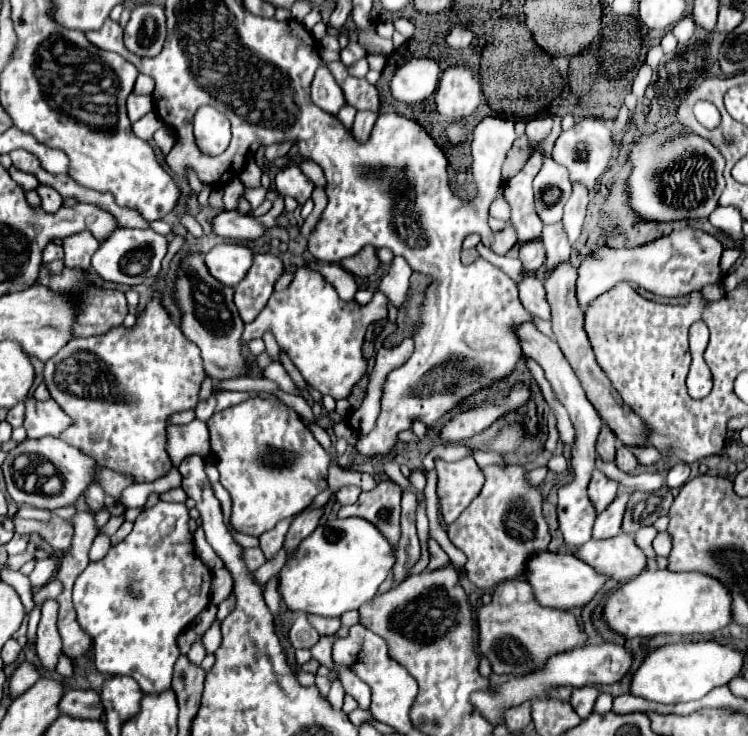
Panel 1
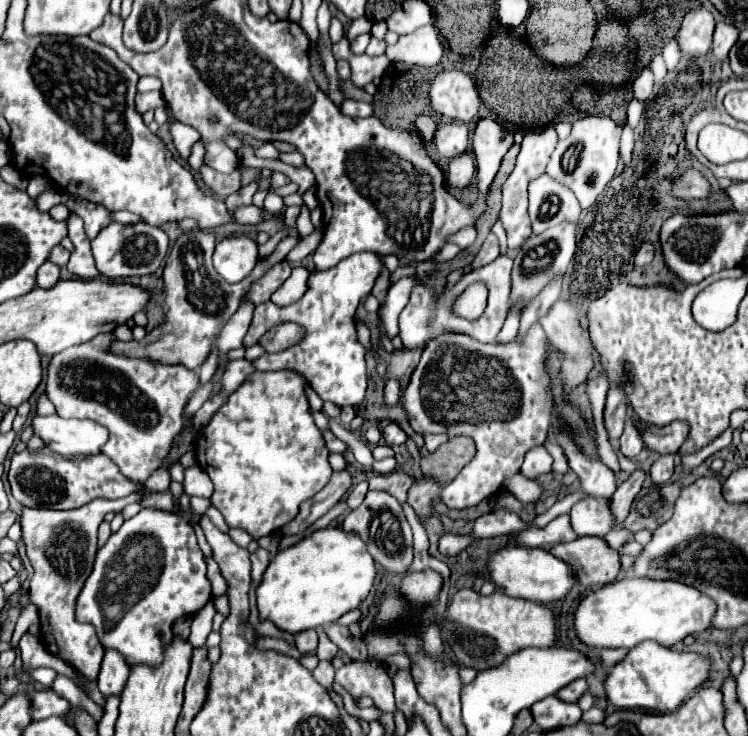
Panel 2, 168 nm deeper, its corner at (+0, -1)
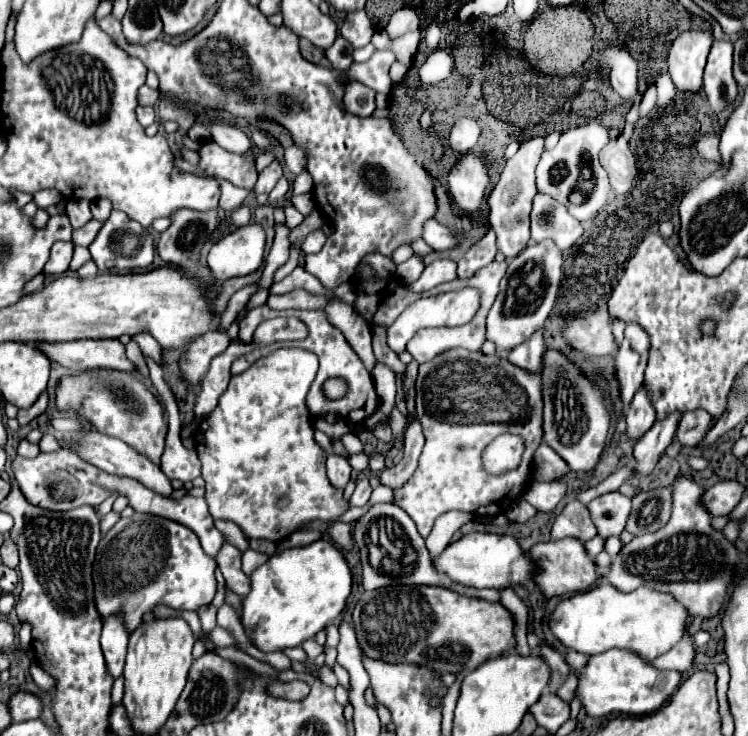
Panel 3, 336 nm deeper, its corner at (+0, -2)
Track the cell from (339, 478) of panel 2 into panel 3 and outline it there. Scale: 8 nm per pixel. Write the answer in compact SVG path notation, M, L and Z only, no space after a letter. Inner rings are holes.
M329 454L327 456L327 476L333 486L345 488L345 484L351 480L351 466L349 466L347 458L337 456L337 454Z

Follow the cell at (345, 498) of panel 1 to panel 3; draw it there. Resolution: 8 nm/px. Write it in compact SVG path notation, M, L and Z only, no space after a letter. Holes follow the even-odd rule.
M361 478L359 482L357 482L357 488L355 488L355 492L353 492L353 496L351 496L351 506L363 506L367 500L369 500L369 496L371 496L371 484L369 484L369 480L367 478Z

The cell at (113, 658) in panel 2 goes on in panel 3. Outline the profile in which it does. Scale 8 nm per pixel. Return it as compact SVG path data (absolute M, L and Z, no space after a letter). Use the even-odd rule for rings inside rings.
M111 614L103 620L103 634L101 634L101 648L105 654L105 662L111 676L121 676L125 664L129 632L125 628L125 620L121 616Z

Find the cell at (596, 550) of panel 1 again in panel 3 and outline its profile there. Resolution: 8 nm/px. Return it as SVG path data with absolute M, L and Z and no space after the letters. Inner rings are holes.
M563 538L563 540L555 540L555 542L551 540L551 542L545 542L545 544L535 544L527 554L537 564L537 572L535 572L533 582L537 584L541 594L547 596L547 598L587 590L597 580L595 562L587 556L581 540Z

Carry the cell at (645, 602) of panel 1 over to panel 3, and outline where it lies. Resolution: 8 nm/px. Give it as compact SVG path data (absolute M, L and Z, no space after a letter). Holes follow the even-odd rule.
M603 582L587 592L579 592L561 600L549 616L549 630L565 646L581 654L601 654L611 648L637 652L643 660L653 660L671 650L685 634L687 610L669 594L637 588L633 592L619 592Z

